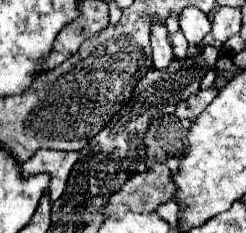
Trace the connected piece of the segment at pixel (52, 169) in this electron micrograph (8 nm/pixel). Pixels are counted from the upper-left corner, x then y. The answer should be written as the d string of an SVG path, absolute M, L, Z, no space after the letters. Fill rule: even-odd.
M38 150L28 162L20 166L22 178L34 174L50 174L50 198L58 200L66 188L68 174L78 160L78 152L58 152L58 150Z

